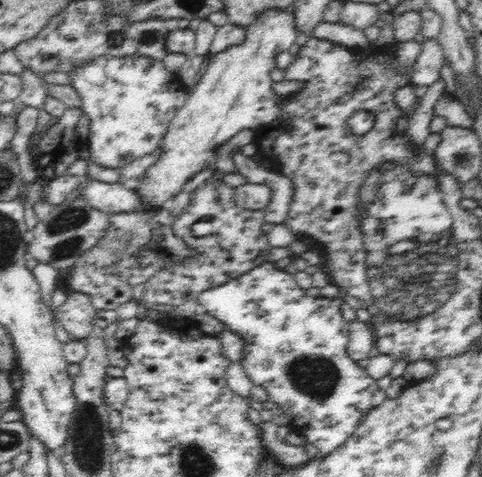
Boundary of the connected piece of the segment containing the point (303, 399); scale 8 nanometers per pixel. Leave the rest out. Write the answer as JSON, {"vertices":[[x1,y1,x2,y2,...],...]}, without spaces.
{"vertices":[[264,260,259,261,259,264,253,267,252,270,248,270,246,274,242,274,238,278,229,279,228,282,220,284,220,286,214,286,213,288,204,290,202,294,197,295,196,301,201,311,210,314,210,316,214,316,214,318,220,320,222,324,225,324,227,330,235,332,244,339,244,352,242,353,240,363,244,367,246,376,248,376,255,386,263,386,263,388,265,388,268,405,276,410,279,418,282,418,282,420,294,422,294,426,296,426,298,432,292,432,292,434,306,436,306,438,308,438,308,443,313,444,318,449,318,454,321,458,330,454,333,450,338,449,339,446,343,445,344,441,348,441,348,438,350,438,354,430,356,430,360,419,373,408,373,396,379,391,379,388,376,385,376,380,366,373,361,363,350,358,346,352,346,346,348,346,349,342,348,318,342,320,341,316,338,320,324,320,324,316,322,316,322,322,318,322,318,318,304,316,304,318,296,320,296,300,298,300,298,298,312,298,312,294,306,294,304,290,296,286,294,276,289,275,283,271,283,269,277,268,274,262]]}

